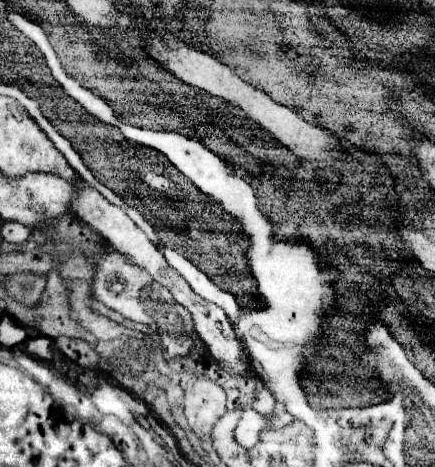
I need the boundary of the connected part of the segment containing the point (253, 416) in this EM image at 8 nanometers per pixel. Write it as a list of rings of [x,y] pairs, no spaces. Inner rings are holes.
[[[245,409],[241,415],[241,421],[235,429],[235,439],[239,445],[251,449],[251,445],[259,443],[261,431],[269,427],[273,421],[273,415],[261,415],[255,409]]]

